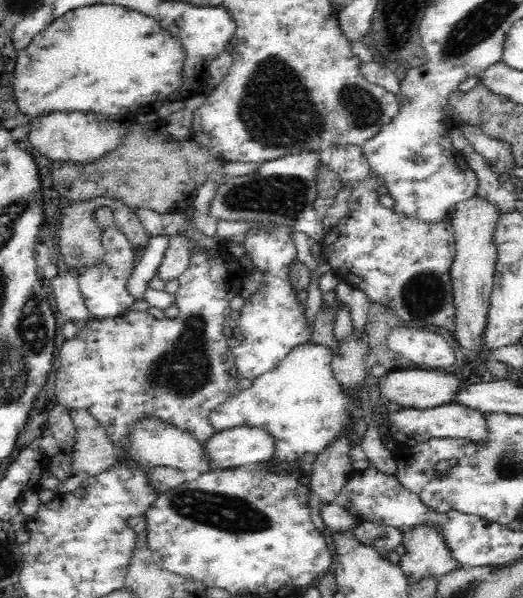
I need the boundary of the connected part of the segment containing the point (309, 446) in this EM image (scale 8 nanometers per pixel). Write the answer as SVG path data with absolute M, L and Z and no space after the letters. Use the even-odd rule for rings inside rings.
M305 343L296 346L279 362L275 370L267 374L261 374L253 381L251 387L241 390L235 398L221 404L217 410L209 416L209 421L216 431L227 430L236 426L261 426L277 439L277 452L273 456L273 463L278 466L281 463L289 463L301 458L305 453L317 454L324 446L334 439L341 431L347 431L349 437L359 444L367 430L367 415L361 414L355 418L353 424L348 424L349 414L357 414L359 404L347 403L337 397L334 372L332 371L333 355L331 347L321 343Z

